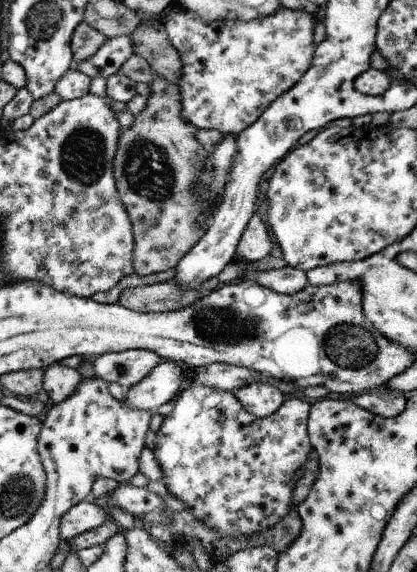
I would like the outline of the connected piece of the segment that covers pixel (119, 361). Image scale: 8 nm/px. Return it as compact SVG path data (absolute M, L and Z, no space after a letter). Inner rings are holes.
M129 349L118 353L99 355L94 362L95 376L111 384L116 382L124 390L140 383L164 360L156 352Z

